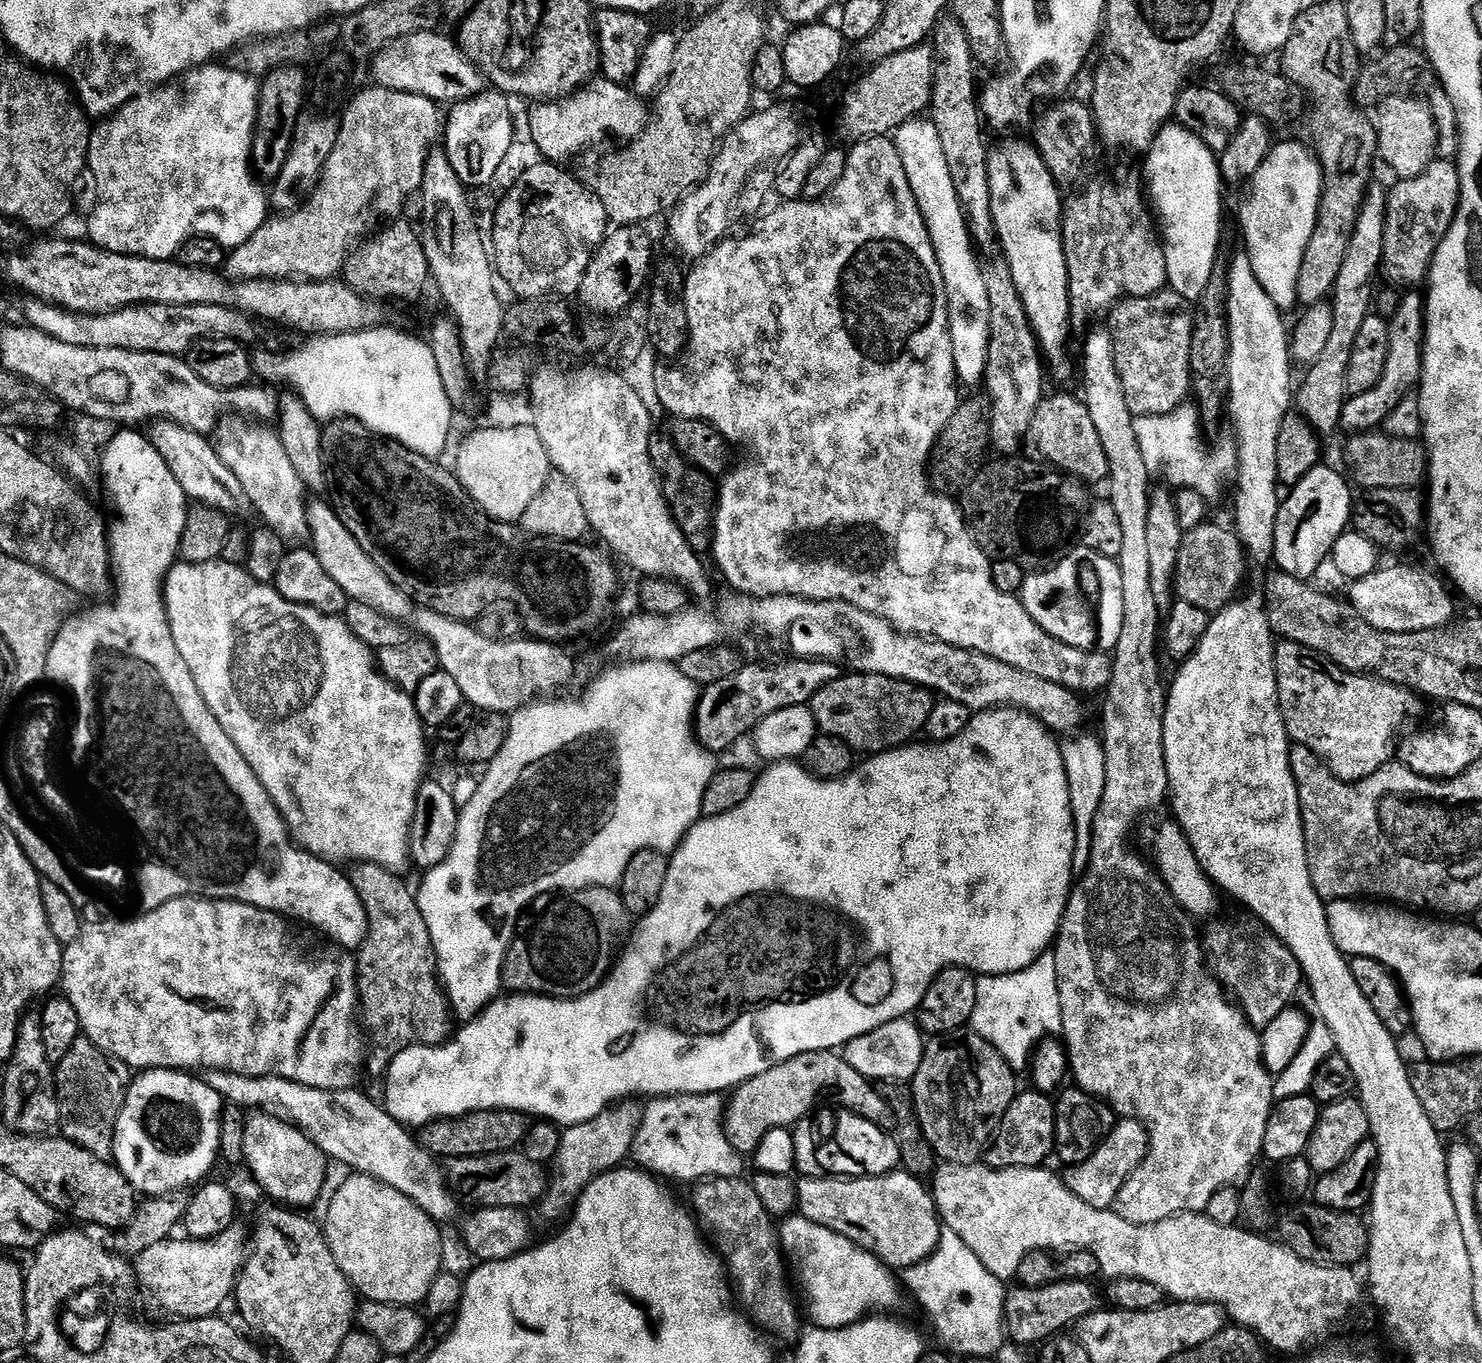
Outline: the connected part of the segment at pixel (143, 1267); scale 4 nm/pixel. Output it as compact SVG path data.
M233 1225L212 1238L202 1240L187 1236L169 1238L144 1250L134 1262L139 1285L150 1292L153 1302L172 1318L204 1319L216 1316L237 1288L243 1273L244 1232Z

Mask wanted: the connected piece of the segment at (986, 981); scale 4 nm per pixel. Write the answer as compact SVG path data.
M1045 959L1036 961L1022 971L1011 972L1002 976L984 974L978 978L978 1004L972 1022L973 1033L984 1040L1004 1042L1004 1040L1020 1040L1020 1044L1033 1042L1035 1045L1045 1041L1050 1034L1061 1030L1064 1020L1062 1010L1062 992L1060 990L1060 976L1053 962Z

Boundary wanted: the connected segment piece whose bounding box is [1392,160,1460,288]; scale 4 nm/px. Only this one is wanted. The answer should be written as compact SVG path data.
M1436 160L1425 173L1411 179L1406 186L1404 197L1410 211L1410 221L1399 247L1401 250L1394 252L1392 275L1395 285L1404 284L1403 287L1414 288L1427 279L1437 241L1444 239L1455 217L1460 203L1458 168L1453 161Z

